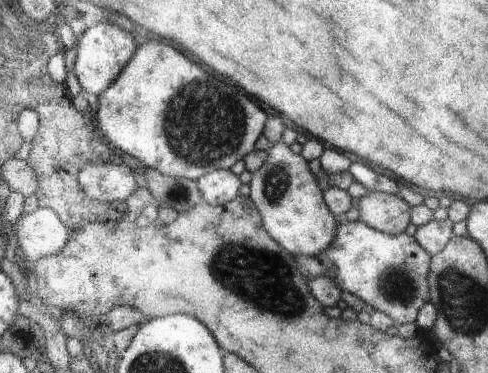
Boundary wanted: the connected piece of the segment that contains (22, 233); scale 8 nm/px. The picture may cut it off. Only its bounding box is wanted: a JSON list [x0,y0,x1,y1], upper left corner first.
[16,206,71,263]

